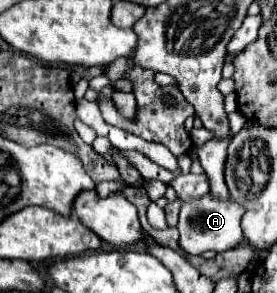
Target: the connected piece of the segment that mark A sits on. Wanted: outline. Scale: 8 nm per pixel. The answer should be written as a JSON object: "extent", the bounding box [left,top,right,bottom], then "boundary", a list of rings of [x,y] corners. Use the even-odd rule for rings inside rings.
{"extent":[179,193,245,255],"boundary":[[[205,193],[201,199],[183,201],[179,213],[179,245],[183,251],[191,255],[199,255],[203,251],[229,251],[245,241],[241,229],[241,217],[245,215],[245,207],[235,203],[233,199],[217,199],[211,193]],[[197,235],[197,237],[195,237]]]}

